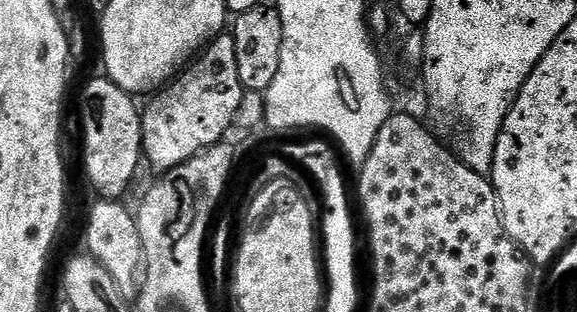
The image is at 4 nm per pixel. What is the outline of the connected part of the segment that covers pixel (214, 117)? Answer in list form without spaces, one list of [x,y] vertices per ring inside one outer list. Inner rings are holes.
[[[221,32],[217,34],[208,43],[203,53],[183,73],[173,77],[155,95],[157,98],[148,107],[143,107],[140,115],[143,157],[146,159],[147,165],[149,162],[157,170],[156,172],[173,170],[178,164],[182,164],[196,154],[201,154],[201,152],[208,150],[211,146],[217,146],[218,143],[225,141],[226,135],[224,133],[228,129],[230,131],[233,129],[236,113],[242,104],[245,88],[240,83],[240,77],[238,76],[238,52],[234,52],[234,40],[231,33]]]

